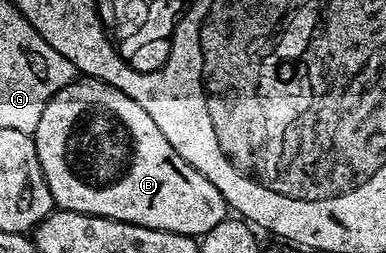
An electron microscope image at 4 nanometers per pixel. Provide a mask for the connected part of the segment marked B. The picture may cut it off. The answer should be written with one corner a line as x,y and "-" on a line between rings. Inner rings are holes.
77,77
56,93
46,108
42,108
34,137
43,185
52,193
53,203
61,210
193,236
210,232
214,224
229,217
230,207
218,188
174,152
158,124
150,120
150,112
146,112
138,100
130,100
126,92
98,78

